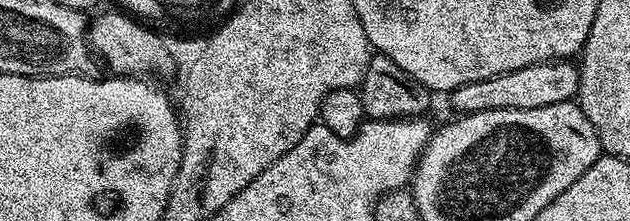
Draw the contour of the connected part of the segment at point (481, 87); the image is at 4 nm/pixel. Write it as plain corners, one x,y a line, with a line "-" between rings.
573,60
545,61
532,67
520,67
520,71
508,71
492,79
480,79
464,83
450,90
448,100
458,115
501,109
527,109
549,107
551,103
574,101
578,96
579,66

